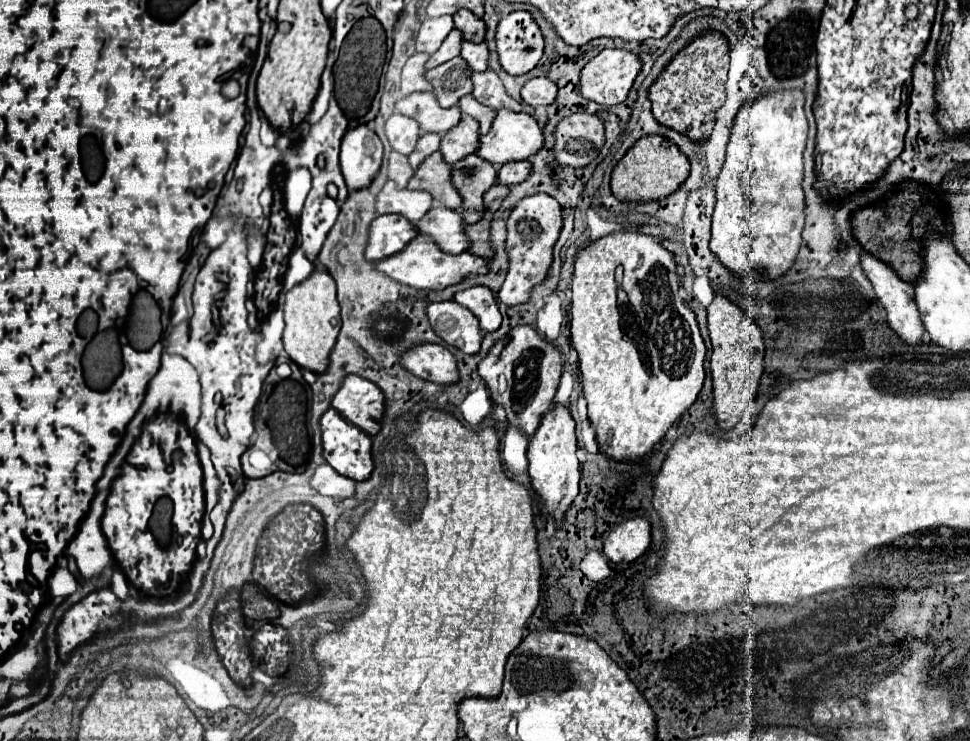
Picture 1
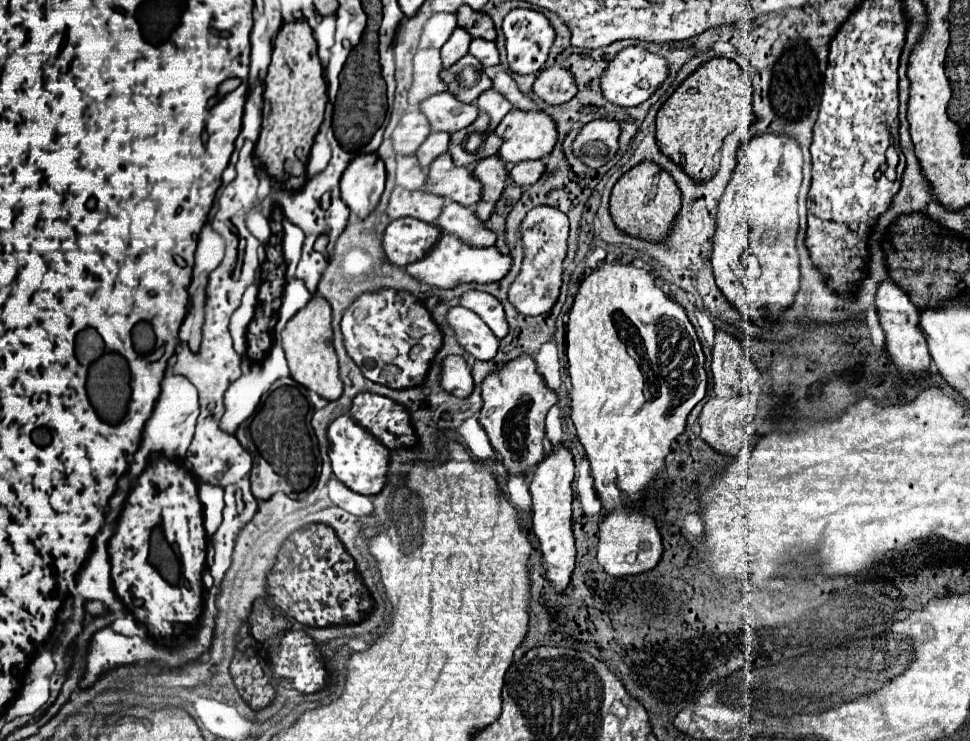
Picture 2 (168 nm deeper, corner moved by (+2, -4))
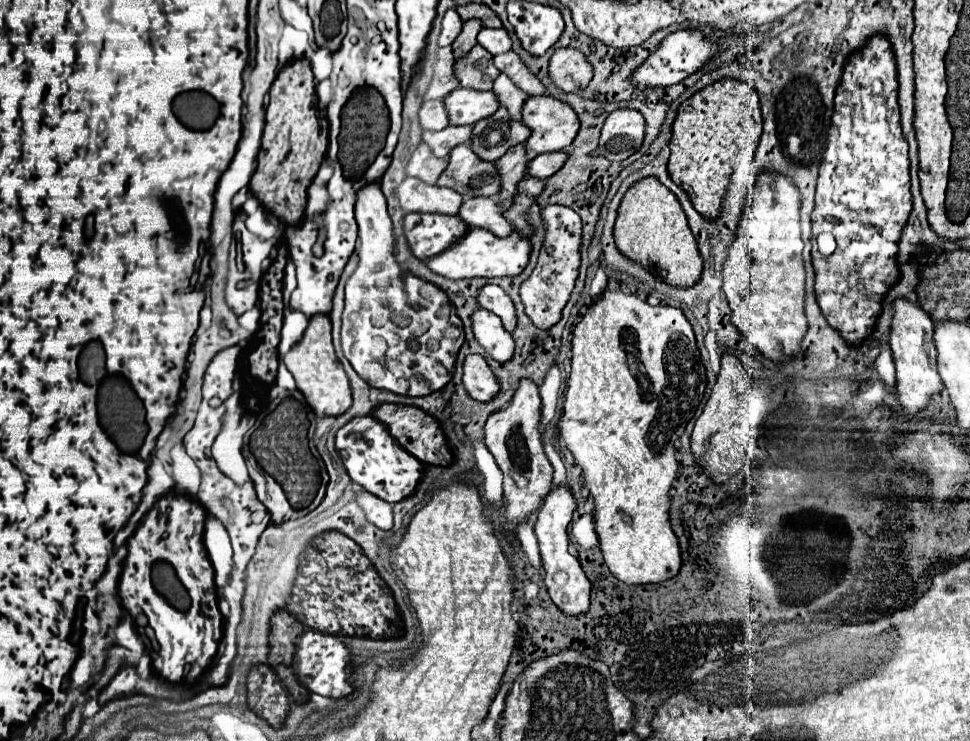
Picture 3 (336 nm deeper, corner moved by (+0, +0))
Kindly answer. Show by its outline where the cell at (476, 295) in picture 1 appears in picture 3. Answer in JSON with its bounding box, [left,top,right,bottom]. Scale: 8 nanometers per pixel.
[478,285,516,333]

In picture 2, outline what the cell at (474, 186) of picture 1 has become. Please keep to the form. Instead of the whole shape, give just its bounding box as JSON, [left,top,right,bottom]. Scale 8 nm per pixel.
[472,155,508,221]

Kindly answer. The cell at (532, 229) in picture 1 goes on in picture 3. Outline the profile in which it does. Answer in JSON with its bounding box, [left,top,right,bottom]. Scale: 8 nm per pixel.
[520,205,582,329]

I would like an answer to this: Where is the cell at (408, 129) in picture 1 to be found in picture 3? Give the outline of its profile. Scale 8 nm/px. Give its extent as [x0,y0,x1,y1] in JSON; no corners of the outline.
[418,101,448,131]

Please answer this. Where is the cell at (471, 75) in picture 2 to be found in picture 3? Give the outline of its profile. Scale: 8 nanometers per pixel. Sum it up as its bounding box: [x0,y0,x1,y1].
[454,45,500,91]

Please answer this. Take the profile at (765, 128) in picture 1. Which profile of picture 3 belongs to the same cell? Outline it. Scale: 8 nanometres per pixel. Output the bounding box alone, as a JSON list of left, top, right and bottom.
[722,171,808,363]

